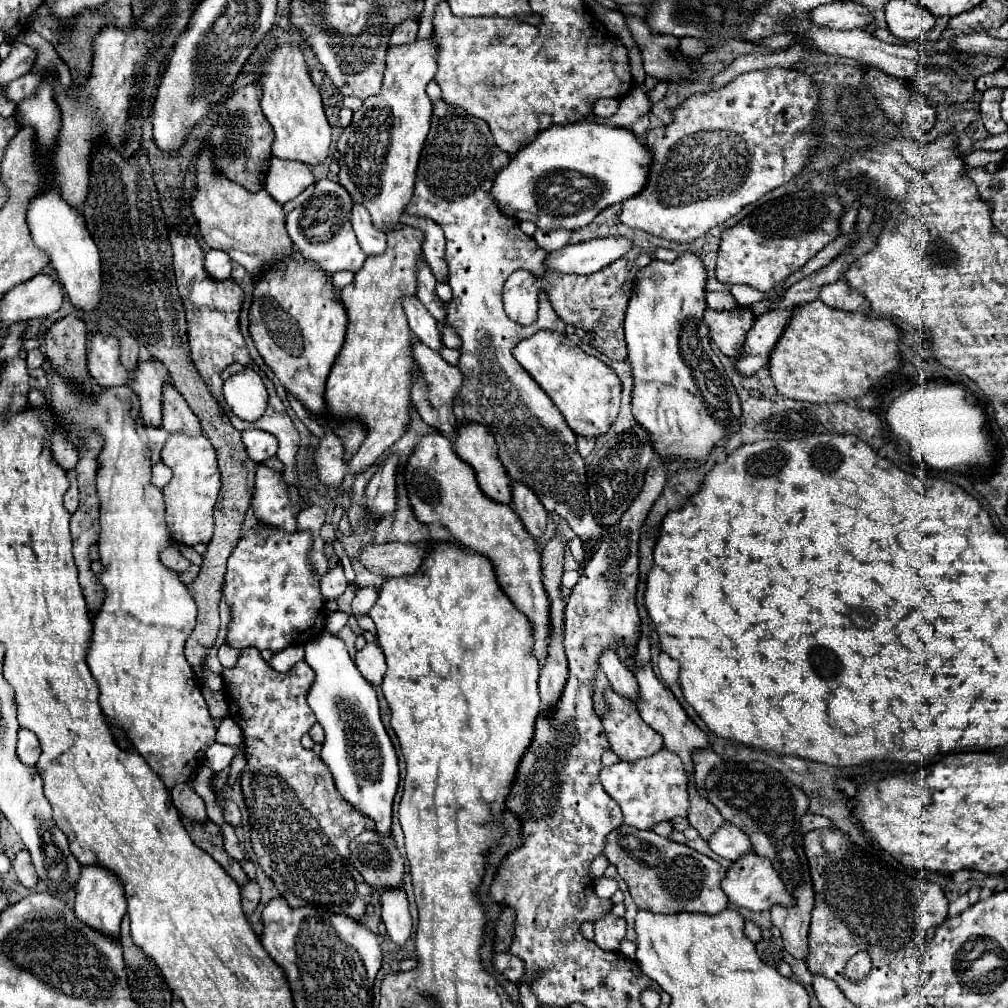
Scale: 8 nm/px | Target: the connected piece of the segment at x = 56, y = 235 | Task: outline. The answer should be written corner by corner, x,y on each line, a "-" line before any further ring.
48,183
46,191
38,195
28,207
28,225
34,243
50,255
50,265
64,285
70,303
84,313
96,311
102,301
102,261
96,243
86,231
84,217
74,207
68,207
60,193

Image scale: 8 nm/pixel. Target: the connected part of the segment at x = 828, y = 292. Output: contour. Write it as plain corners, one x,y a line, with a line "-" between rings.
836,281
830,285
824,285
820,291
820,301
826,303
828,307
834,309
842,309
842,311
858,311
860,305
864,303
864,297
858,295
856,289
852,289
848,283
844,281

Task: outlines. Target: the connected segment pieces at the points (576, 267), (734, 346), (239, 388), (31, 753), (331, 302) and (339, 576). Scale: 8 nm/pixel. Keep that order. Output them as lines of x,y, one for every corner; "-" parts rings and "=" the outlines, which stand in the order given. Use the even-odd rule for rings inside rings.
598,237
578,245
564,245
552,251
546,259
548,269
560,273
594,273
610,263
622,259
632,249
632,241
626,237
=
734,307
730,311
708,309
704,311
704,321
716,347
728,357
738,357
742,353
746,333
754,325
754,313
746,307
=
248,367
224,381
223,395
233,414
248,422
257,421
268,404
262,377
=
20,729
18,731
18,755
20,755
22,763
36,765
40,753
42,753
42,749
40,749
38,737
30,729
=
298,253
286,263
274,265
272,271
256,281
254,301
250,307
250,335
266,365
274,371
282,387
296,397
312,415
326,417
324,399
326,377
344,343
346,313
328,275
308,267
=
330,561
330,565
332,567
328,569
328,573
320,581
320,589
322,589
322,595
326,599
338,599
344,593
348,581
346,581
344,571
342,571
342,567
340,567
338,561

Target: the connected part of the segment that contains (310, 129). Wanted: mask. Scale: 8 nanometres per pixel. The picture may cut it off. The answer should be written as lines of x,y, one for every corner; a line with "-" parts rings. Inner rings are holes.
294,45
276,47
270,53
268,63
264,63
264,73
258,83
264,91
260,101
262,113
276,135
272,143
272,155
278,159
300,161
310,167
324,163
330,153
332,127
324,115
320,91
308,75
308,65
302,57
302,51

